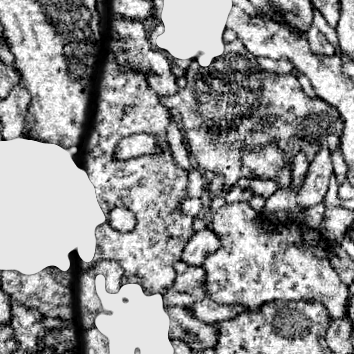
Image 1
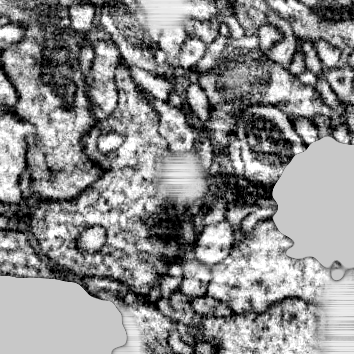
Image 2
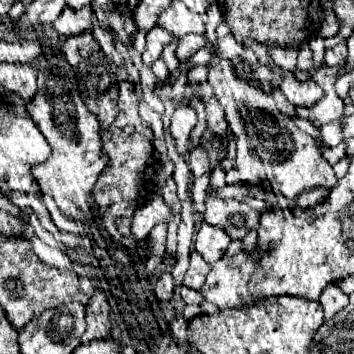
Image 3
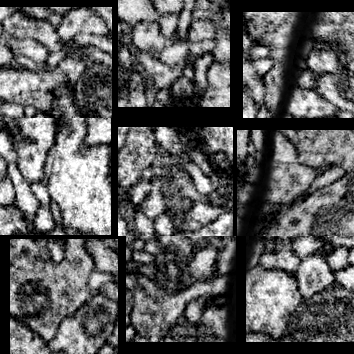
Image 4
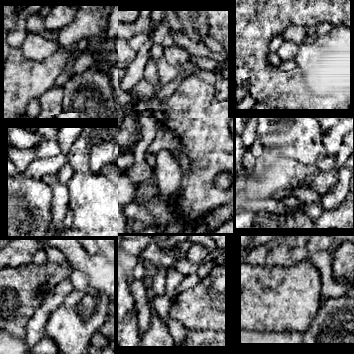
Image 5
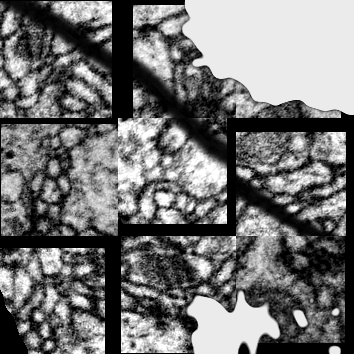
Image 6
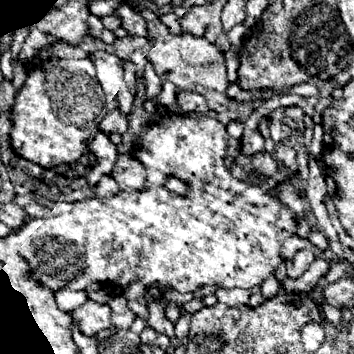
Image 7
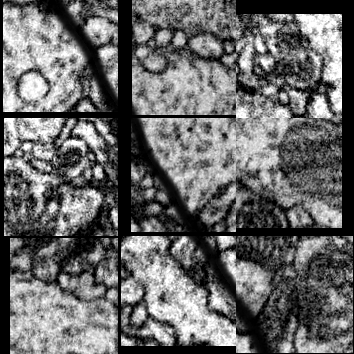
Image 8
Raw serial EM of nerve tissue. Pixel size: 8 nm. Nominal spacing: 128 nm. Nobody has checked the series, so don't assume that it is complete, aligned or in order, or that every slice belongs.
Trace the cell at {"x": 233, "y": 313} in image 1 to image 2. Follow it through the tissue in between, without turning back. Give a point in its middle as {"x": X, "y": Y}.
{"x": 206, "y": 307}

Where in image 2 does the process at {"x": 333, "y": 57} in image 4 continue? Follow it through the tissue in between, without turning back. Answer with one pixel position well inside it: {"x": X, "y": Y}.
{"x": 330, "y": 55}

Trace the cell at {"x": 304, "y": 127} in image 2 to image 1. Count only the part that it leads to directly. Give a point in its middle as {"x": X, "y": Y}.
{"x": 301, "y": 166}

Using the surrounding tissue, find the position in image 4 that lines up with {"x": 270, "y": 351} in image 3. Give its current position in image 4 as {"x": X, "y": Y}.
{"x": 257, "y": 336}

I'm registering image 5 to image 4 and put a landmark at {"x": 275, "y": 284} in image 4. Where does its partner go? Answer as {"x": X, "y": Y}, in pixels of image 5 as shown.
{"x": 304, "y": 286}

